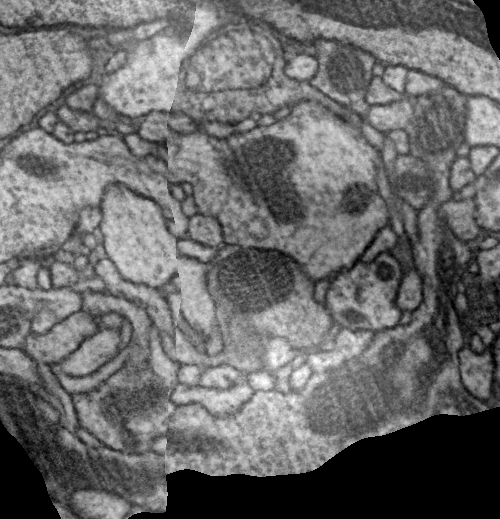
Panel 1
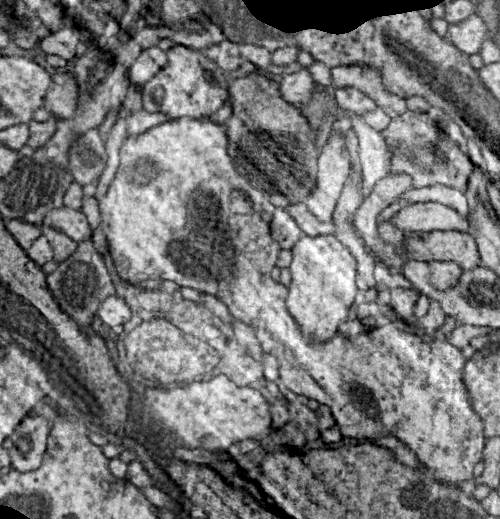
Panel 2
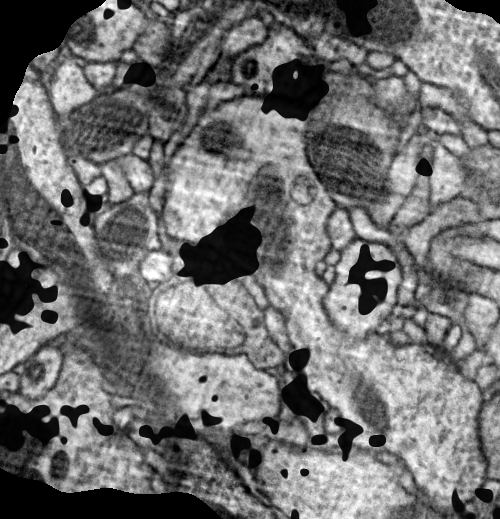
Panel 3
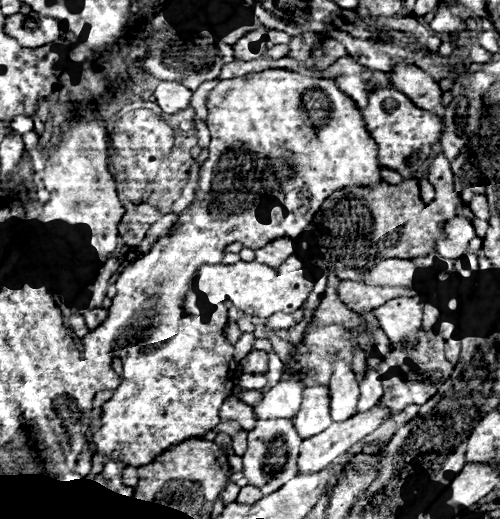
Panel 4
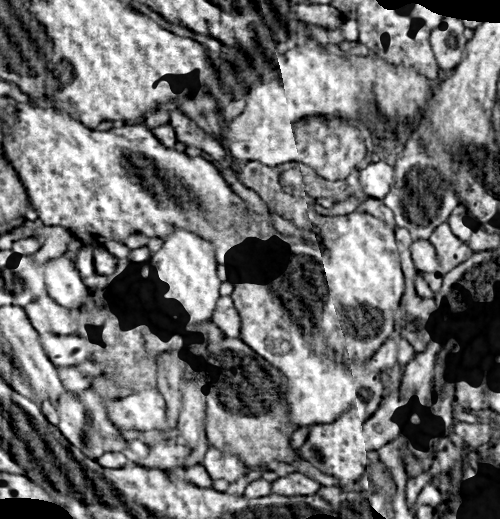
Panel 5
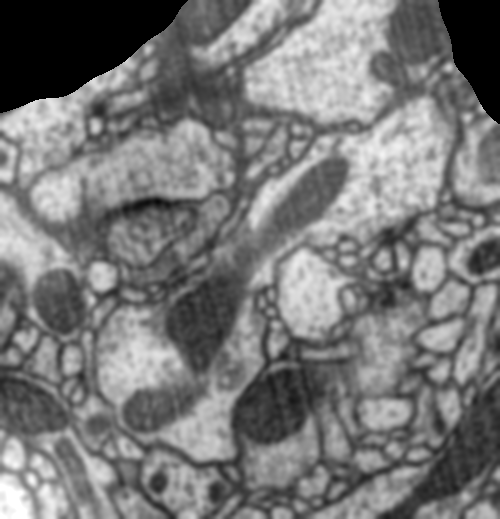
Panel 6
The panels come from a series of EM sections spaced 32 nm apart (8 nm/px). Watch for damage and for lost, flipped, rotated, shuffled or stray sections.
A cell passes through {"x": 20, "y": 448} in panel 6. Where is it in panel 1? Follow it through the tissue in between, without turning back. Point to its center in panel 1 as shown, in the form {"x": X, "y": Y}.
{"x": 481, "y": 156}

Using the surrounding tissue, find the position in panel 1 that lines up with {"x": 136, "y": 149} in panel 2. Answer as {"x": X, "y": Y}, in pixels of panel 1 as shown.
{"x": 372, "y": 215}

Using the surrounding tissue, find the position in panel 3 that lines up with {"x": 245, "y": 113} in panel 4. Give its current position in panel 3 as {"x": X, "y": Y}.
{"x": 201, "y": 205}

